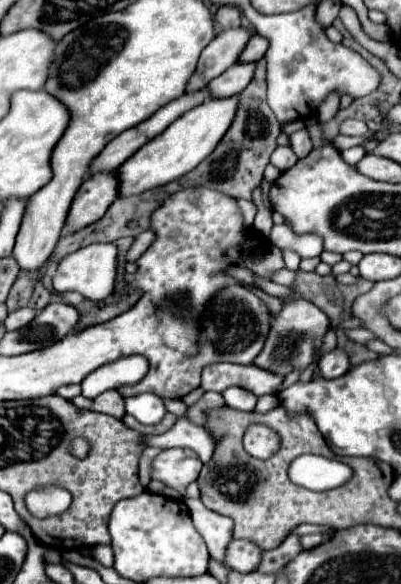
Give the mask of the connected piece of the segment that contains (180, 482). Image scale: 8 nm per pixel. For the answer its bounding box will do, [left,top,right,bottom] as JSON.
[150,448,202,494]

